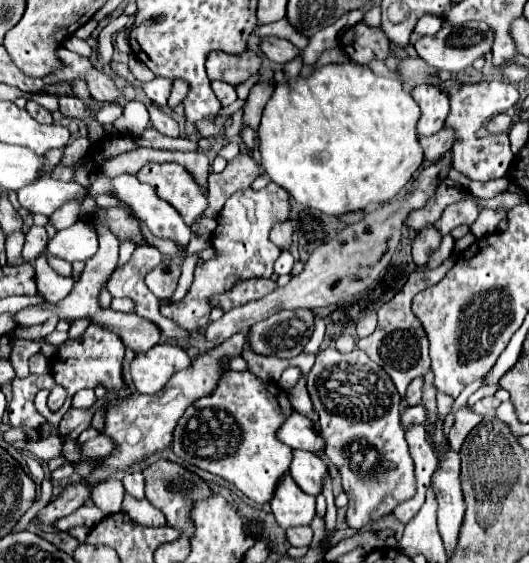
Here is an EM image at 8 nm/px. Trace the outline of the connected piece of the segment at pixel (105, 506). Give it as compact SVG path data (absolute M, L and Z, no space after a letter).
M105 480L91 488L91 500L105 516L117 514L121 510L123 494L125 494L125 488L119 480Z

